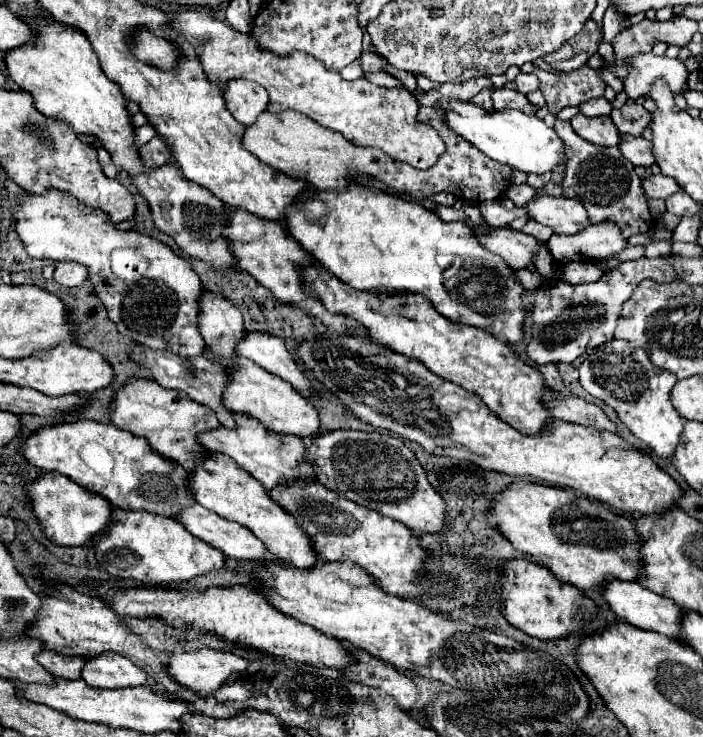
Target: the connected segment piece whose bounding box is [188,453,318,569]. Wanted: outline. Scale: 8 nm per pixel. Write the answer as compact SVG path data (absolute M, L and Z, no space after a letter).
M214 453L212 459L196 467L196 471L188 473L188 483L192 483L190 491L192 495L196 495L196 501L202 507L218 513L228 521L236 521L248 527L260 541L264 541L270 557L274 555L298 569L308 569L316 565L318 555L316 549L312 547L312 539L308 539L308 535L300 531L296 519L272 501L266 487L258 479L254 479L248 471L244 471L236 463L232 463L232 459L228 459L226 455Z

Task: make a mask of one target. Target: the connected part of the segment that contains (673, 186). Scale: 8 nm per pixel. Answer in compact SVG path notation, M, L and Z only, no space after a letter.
M648 175L646 179L642 179L642 187L644 187L646 199L666 199L676 191L680 191L678 183L666 175Z

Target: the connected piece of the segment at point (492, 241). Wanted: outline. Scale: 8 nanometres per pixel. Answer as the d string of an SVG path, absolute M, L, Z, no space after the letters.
M514 229L494 231L492 235L478 235L478 239L492 253L500 255L512 269L526 269L534 261L534 253L542 247L542 241L536 237Z

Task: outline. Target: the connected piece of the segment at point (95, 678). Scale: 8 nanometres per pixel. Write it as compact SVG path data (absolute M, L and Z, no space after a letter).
M104 653L96 659L90 659L82 669L82 679L100 689L116 689L116 687L136 687L146 683L146 671L136 667L124 655Z

